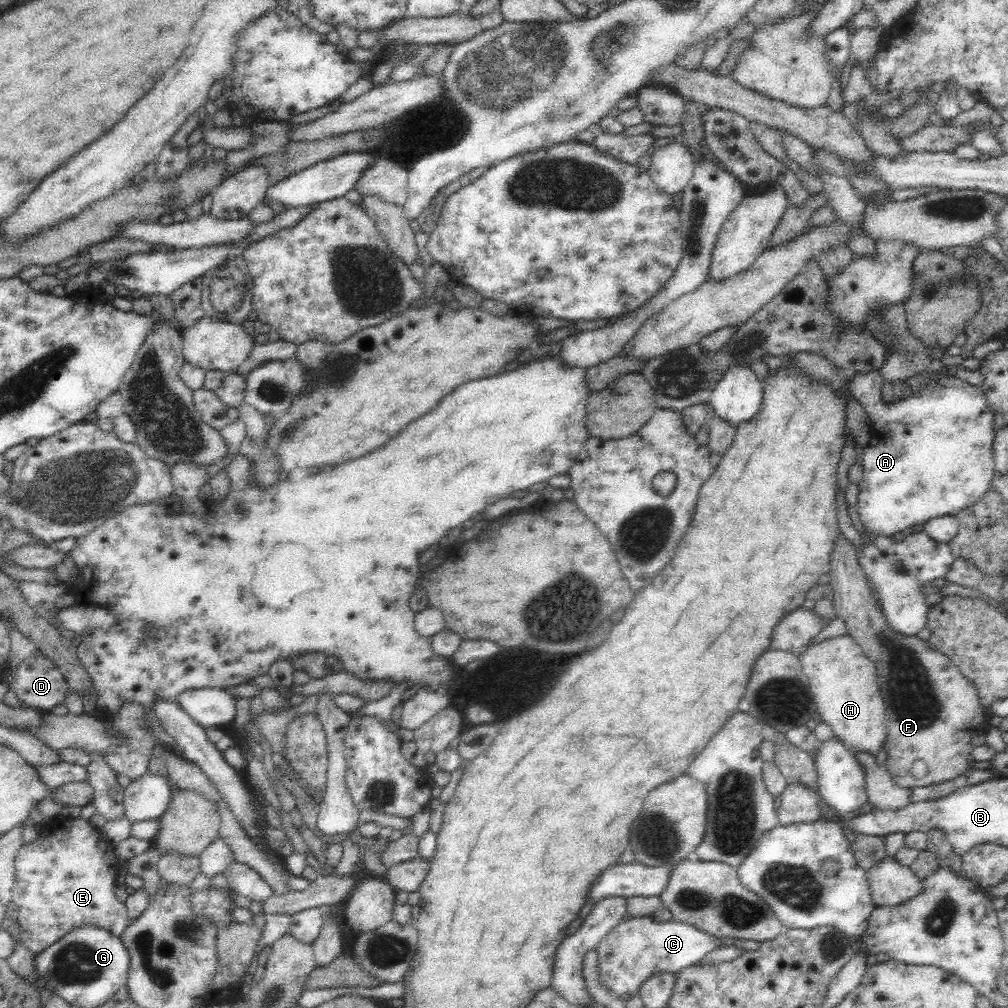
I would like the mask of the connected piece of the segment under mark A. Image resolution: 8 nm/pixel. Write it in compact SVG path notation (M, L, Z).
M870 372L856 373L849 383L852 396L865 408L873 424L868 446L865 446L859 460L863 475L858 484L857 514L863 526L878 534L879 539L890 539L891 535L904 528L938 516L955 515L990 490L994 477L994 413L988 407L980 387L954 375L942 376L939 380L931 380L925 388L910 397L886 404L880 398L880 384L872 382Z

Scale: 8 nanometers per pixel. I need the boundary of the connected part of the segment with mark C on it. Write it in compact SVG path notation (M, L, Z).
M645 915L639 917L626 917L614 930L611 930L606 938L603 938L595 948L599 960L601 981L614 993L626 1000L634 992L639 992L639 986L652 974L652 972L678 972L680 968L686 968L700 963L709 952L722 946L722 940L707 932L692 926L691 924L676 922L659 923L654 916Z

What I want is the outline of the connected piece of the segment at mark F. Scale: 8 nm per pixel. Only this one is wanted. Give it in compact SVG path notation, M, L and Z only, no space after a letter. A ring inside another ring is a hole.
M843 534L836 539L831 566L828 582L834 589L832 600L836 617L844 621L848 635L862 647L864 654L875 664L877 670L878 688L886 715L887 739L884 745L887 759L884 763L894 782L906 788L925 787L964 774L971 766L971 752L974 748L971 741L976 735L986 734L988 718L991 715L989 708L980 705L978 688L960 672L948 656L927 641L916 635L905 636L892 631L880 602L873 596L869 580L859 566L856 548ZM917 760L924 761L928 768L928 772L921 778L914 777L910 771Z

